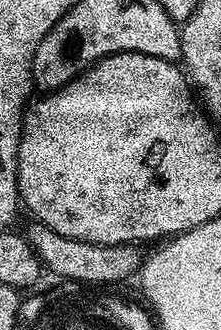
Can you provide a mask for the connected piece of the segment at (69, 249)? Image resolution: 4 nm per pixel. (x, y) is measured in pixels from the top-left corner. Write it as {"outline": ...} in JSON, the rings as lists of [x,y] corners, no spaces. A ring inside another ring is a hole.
{"outline":[[[31,222],[31,227],[24,231],[26,240],[30,242],[30,247],[38,254],[43,268],[50,271],[59,280],[70,280],[89,285],[112,285],[108,283],[118,283],[121,279],[126,279],[130,274],[137,272],[141,268],[144,258],[143,252],[137,246],[125,243],[124,245],[96,245],[95,243],[85,243],[76,241],[72,237],[60,237],[52,229],[48,229],[42,223]]]}

